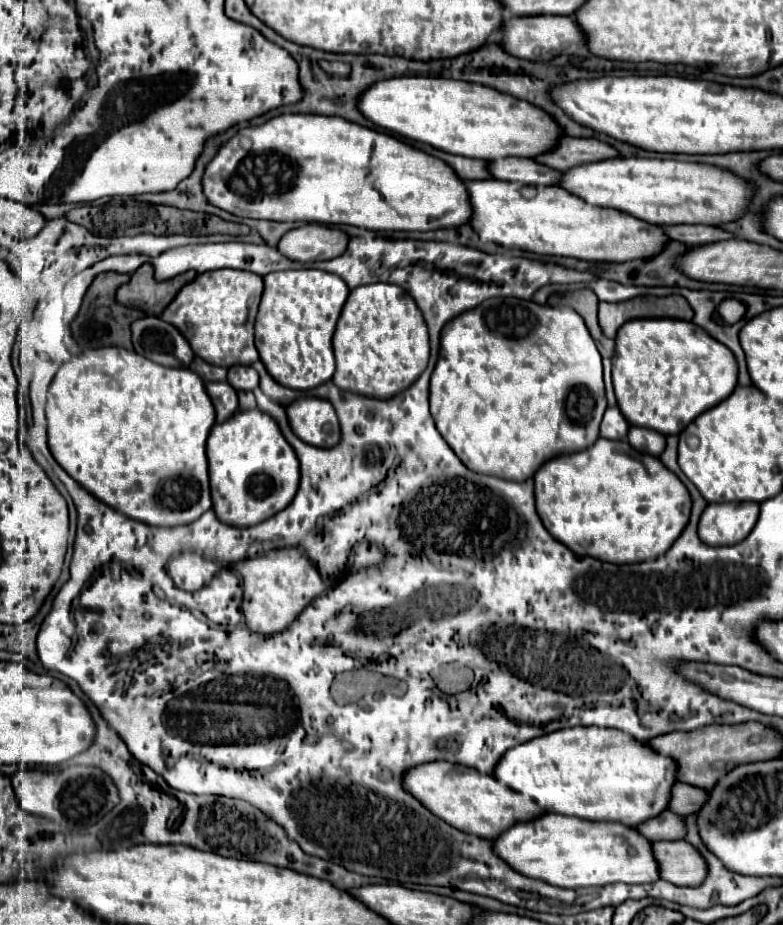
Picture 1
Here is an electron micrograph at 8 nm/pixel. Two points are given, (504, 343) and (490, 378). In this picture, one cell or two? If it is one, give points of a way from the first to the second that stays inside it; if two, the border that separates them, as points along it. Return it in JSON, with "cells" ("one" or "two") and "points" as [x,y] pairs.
{"cells":"one","points":[[501,375]]}

